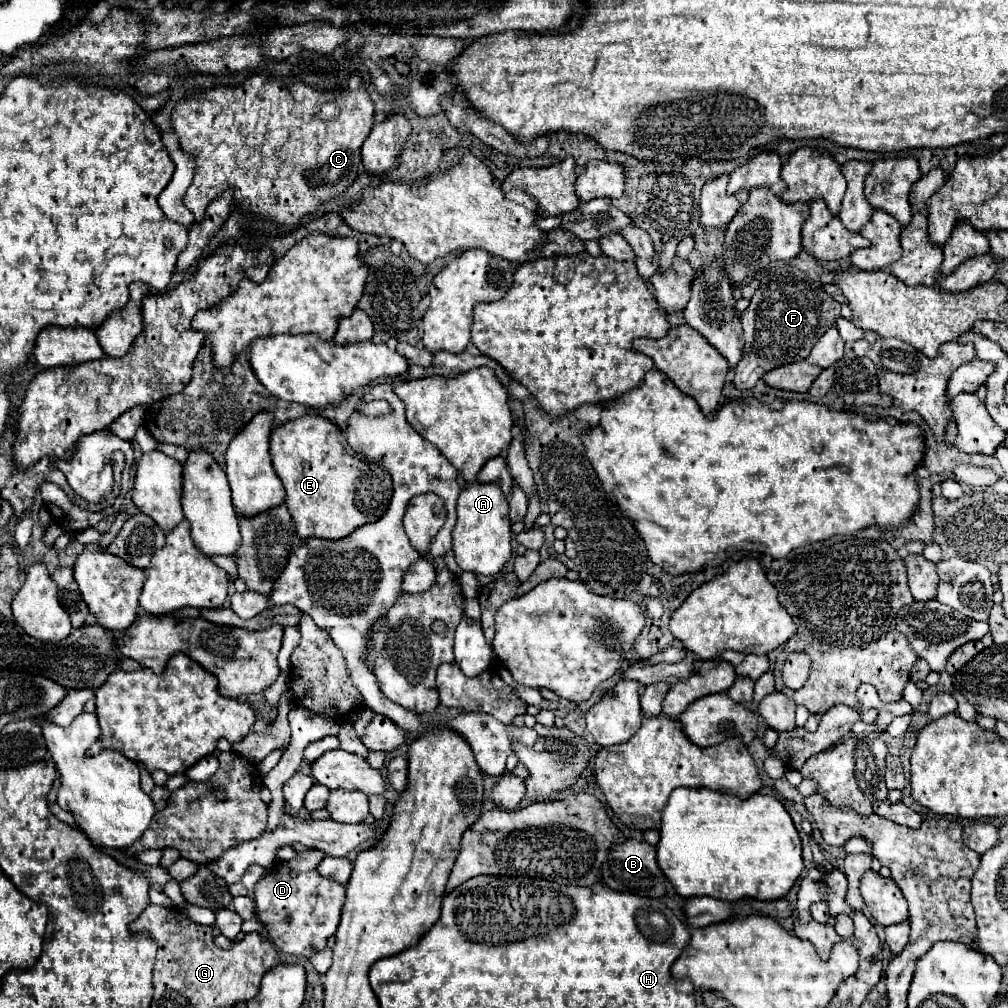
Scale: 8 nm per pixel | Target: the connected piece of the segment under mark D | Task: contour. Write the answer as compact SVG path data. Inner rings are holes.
M320 850L298 852L292 860L276 860L272 870L254 886L254 906L258 920L266 926L270 940L280 952L312 956L326 948L330 936L336 934L346 888L332 878L318 874L318 864L326 854Z

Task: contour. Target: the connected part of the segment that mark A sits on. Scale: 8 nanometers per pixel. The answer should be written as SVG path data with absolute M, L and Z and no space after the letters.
M468 484L458 498L458 520L454 528L456 562L466 572L484 576L498 574L512 556L512 530L508 518L508 500L498 484Z

